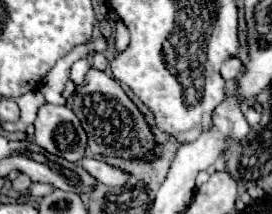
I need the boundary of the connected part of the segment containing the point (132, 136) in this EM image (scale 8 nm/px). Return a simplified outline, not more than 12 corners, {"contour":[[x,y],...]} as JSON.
{"contour":[[90,68],[68,106],[92,154],[154,156],[144,114]]}

